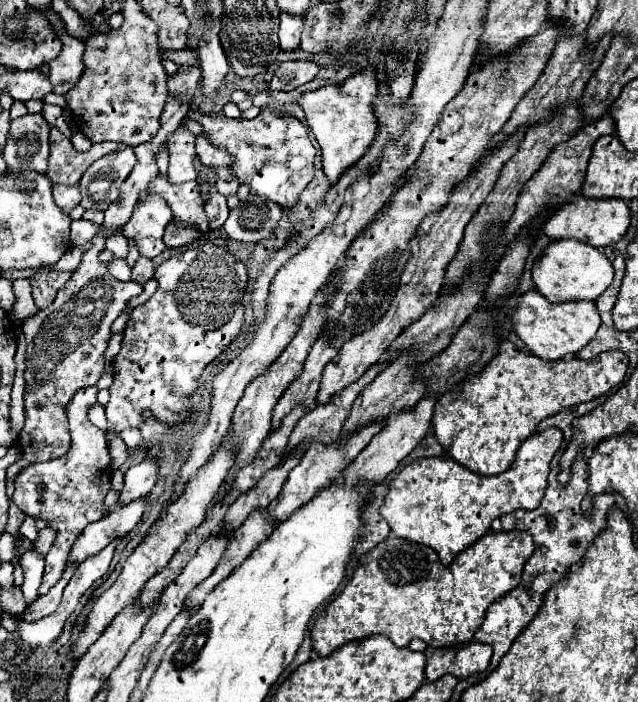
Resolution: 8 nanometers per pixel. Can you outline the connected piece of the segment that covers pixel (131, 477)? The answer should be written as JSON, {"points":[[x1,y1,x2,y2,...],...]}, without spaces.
{"points":[[145,456,139,464,131,466,125,472,125,488,119,496,119,504,127,504,139,496,149,494,157,482,157,470,159,470,157,456]]}

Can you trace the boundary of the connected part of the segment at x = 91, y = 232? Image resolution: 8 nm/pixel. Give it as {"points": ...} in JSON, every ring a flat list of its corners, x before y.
{"points":[[73,220,71,224,71,244,73,246,83,246,85,242,89,242,93,236,101,234,103,232,103,224,95,224,95,222,89,222,89,220]]}

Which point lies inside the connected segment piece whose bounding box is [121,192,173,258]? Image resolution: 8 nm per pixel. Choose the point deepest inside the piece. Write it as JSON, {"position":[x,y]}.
{"position":[146,227]}

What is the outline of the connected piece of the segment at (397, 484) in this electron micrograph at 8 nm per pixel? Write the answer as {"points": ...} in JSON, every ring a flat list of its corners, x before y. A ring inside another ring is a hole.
{"points":[[559,428,533,434,521,444,515,462,495,476,473,474,449,456,413,460,391,480,381,516,389,522,395,536,431,546,443,564,451,564,459,552,489,532,493,518,517,508,535,510,539,506,547,486,549,462,561,442,563,432]]}

